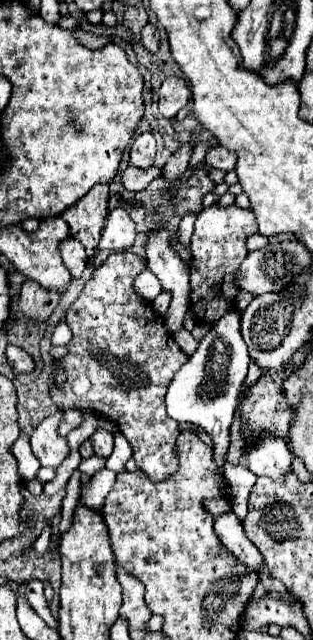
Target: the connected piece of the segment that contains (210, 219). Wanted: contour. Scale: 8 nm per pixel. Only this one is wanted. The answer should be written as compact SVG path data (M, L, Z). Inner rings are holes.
M205 207L195 223L195 233L191 237L191 307L199 321L215 323L221 315L235 309L235 273L243 259L247 257L245 239L257 233L257 223L251 211L229 207Z

